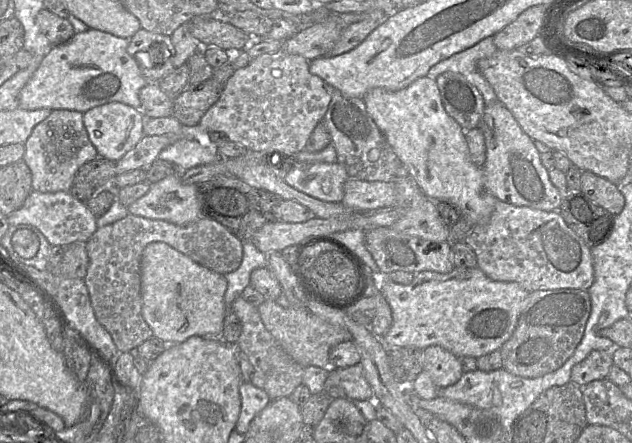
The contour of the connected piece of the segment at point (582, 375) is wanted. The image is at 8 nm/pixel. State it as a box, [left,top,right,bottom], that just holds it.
[570,350,612,387]

